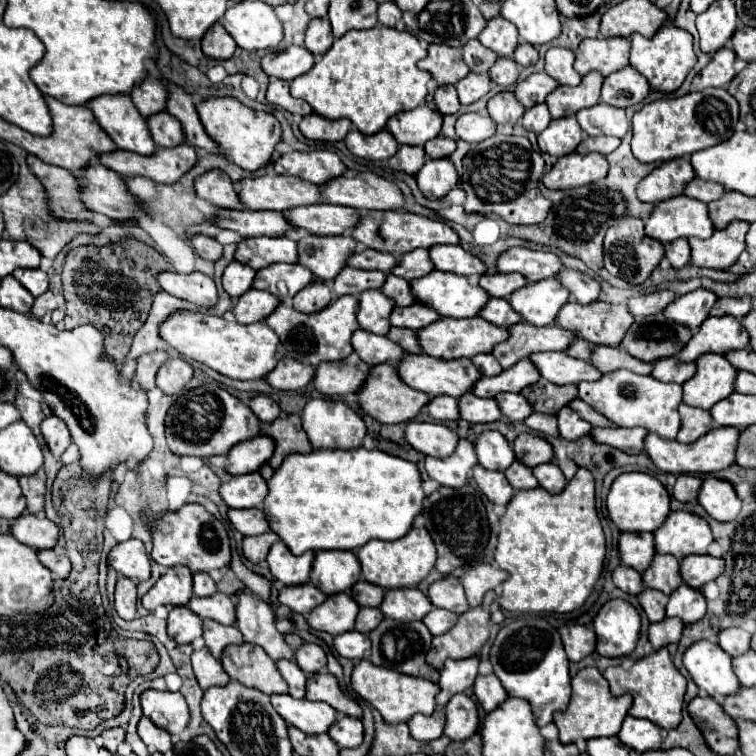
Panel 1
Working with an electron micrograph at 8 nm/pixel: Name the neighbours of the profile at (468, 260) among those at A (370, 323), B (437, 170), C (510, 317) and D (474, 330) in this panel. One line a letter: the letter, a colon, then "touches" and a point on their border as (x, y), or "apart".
A: apart
B: apart
C: apart
D: apart

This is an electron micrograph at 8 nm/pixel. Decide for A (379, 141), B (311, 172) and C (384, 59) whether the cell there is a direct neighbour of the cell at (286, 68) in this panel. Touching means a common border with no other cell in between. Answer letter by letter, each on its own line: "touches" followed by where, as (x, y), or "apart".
A: apart
B: apart
C: touches (305, 72)

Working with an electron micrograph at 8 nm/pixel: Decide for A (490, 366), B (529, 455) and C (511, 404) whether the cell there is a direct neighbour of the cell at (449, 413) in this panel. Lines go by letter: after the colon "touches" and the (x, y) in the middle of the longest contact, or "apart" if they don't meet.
A: apart
B: apart
C: apart

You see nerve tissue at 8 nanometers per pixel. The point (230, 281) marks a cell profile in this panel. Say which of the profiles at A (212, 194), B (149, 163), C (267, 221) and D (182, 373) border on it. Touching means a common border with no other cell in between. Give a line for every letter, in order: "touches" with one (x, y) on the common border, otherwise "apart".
A: apart
B: apart
C: apart
D: apart

